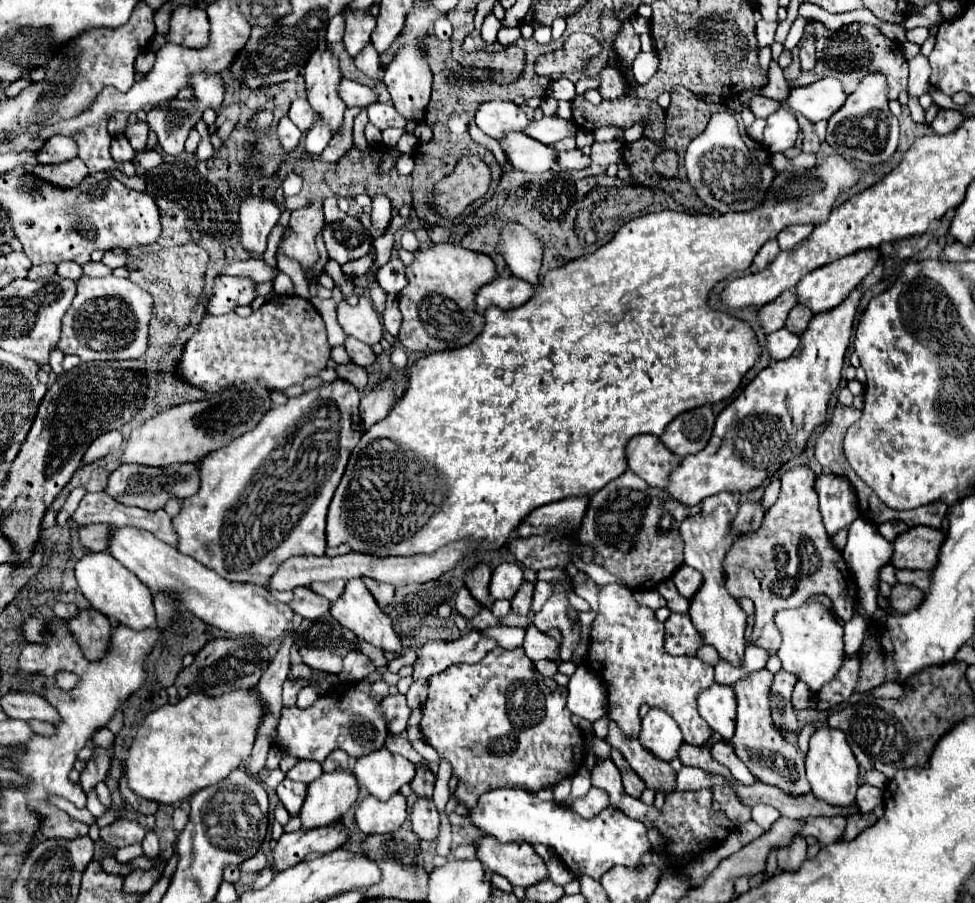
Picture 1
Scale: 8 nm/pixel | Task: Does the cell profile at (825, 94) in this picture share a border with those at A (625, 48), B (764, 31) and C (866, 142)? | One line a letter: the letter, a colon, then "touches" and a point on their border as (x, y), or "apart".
A: apart
B: apart
C: touches (839, 108)

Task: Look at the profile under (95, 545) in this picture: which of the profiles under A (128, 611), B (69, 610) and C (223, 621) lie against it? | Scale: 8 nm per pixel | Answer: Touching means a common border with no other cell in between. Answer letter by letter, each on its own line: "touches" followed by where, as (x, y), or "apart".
A: touches (96, 551)
B: apart
C: touches (108, 538)

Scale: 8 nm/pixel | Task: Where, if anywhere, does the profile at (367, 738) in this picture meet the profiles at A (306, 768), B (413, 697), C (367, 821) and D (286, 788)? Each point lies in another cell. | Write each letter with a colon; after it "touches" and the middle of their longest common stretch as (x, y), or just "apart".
A: touches (310, 760)
B: apart
C: apart
D: apart

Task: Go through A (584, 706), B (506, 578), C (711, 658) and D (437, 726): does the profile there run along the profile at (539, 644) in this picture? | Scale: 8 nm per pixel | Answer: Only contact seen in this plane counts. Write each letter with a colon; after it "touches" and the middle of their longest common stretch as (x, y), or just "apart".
A: apart
B: apart
C: apart
D: touches (527, 655)

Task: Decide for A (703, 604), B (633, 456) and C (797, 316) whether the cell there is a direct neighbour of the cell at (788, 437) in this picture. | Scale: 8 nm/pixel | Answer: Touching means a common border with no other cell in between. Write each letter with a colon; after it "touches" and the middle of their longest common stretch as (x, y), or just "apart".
A: touches (718, 493)
B: touches (671, 471)
C: touches (807, 325)

